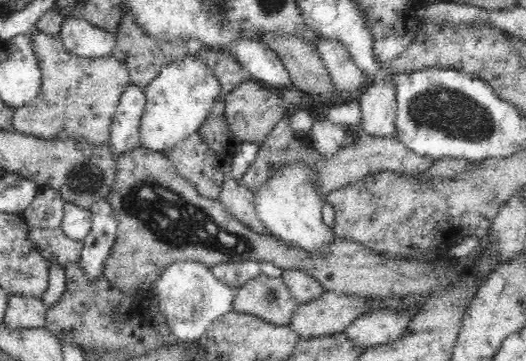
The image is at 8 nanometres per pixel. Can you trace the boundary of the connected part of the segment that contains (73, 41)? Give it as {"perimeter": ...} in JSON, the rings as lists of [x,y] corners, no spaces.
{"perimeter":[[[66,16],[62,22],[60,38],[66,51],[78,57],[95,58],[112,55],[116,47],[116,34],[98,28],[82,18]]]}

